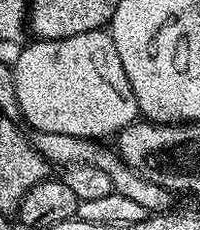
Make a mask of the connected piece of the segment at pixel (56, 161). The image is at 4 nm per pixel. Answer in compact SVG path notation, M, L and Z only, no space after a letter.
M33 130L27 132L27 137L34 145L34 149L38 149L38 153L42 153L44 160L53 168L63 169L75 163L95 165L96 168L102 169L110 176L113 191L117 191L122 197L131 197L136 204L142 205L142 209L146 209L149 213L164 213L171 208L168 206L174 199L173 192L162 189L162 185L154 185L154 181L146 181L146 177L134 173L134 169L130 169L120 160L119 154L113 153L111 150L108 152L104 145L98 145L95 139L79 139L70 137L66 133L46 133Z

